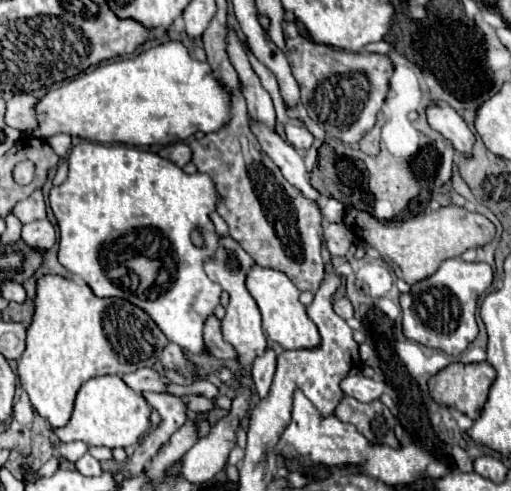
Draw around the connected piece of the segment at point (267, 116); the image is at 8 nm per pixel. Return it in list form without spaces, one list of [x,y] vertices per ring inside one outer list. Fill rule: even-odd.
[[[230,27],[230,61],[234,63],[240,81],[246,83],[244,97],[246,97],[250,119],[256,123],[264,123],[268,129],[274,131],[276,129],[276,111],[274,111],[272,97],[262,87],[258,75],[252,71],[248,57],[240,45],[240,39],[232,27]]]

